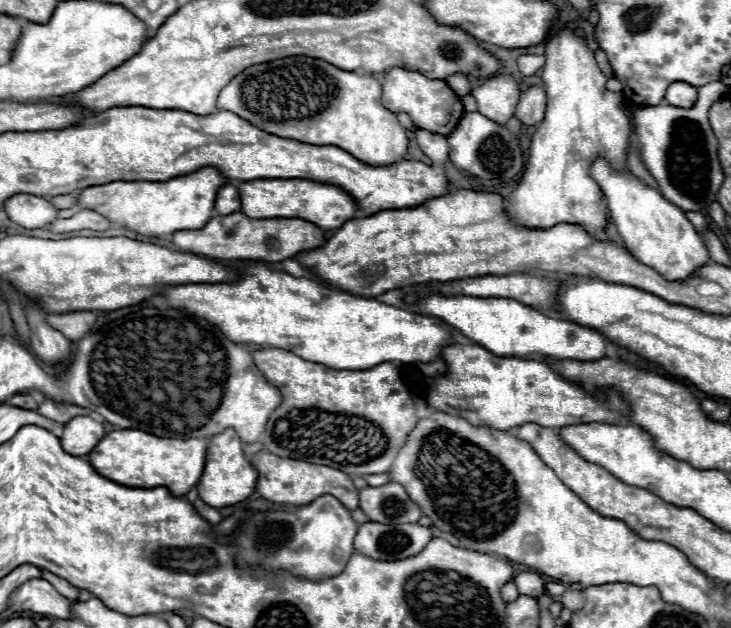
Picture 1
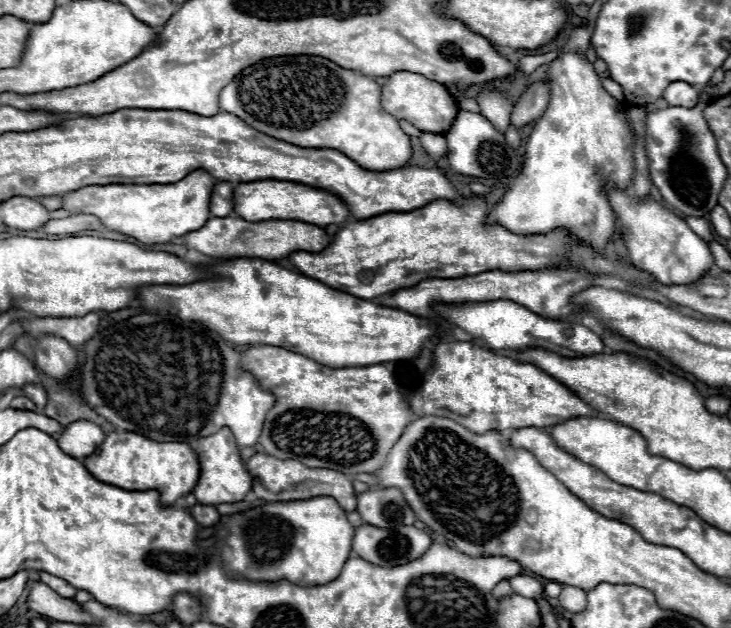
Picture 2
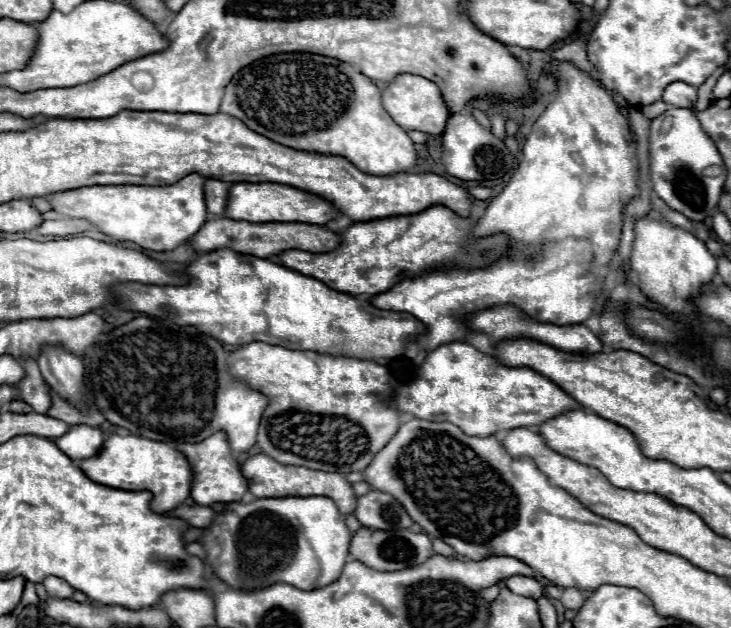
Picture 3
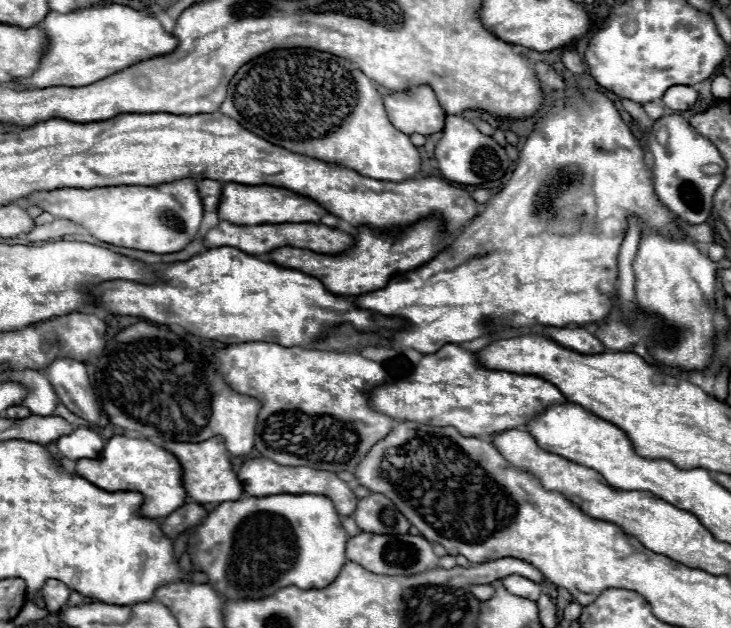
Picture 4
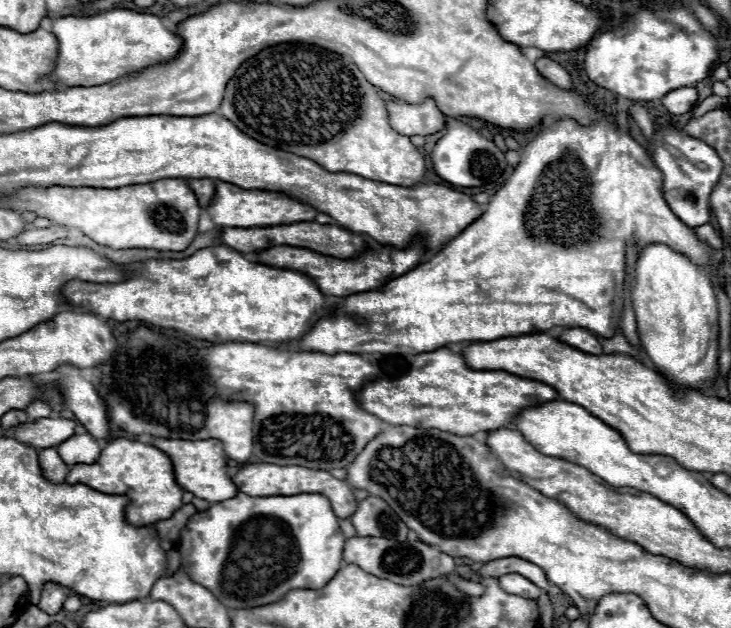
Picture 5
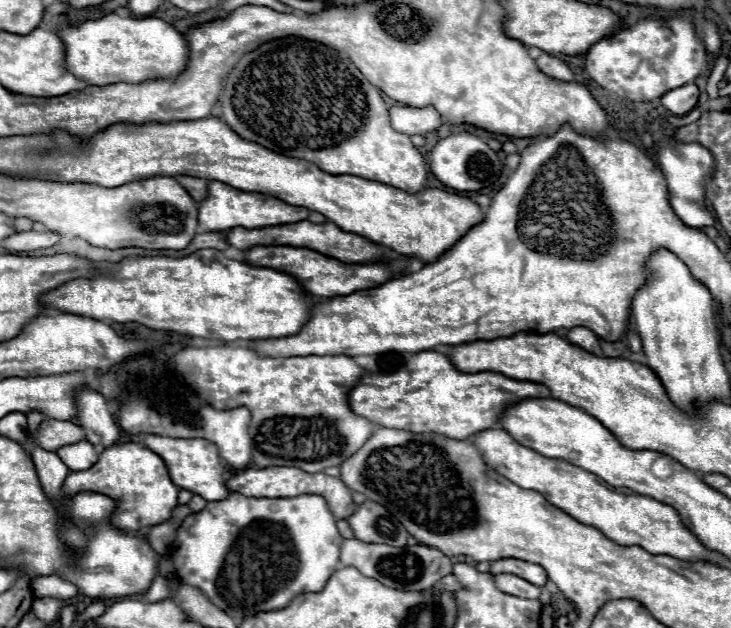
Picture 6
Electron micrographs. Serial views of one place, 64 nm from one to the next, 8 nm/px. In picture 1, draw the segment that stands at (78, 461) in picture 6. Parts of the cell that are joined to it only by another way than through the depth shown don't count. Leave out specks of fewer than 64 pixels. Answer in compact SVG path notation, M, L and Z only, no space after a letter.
M74 416L64 424L64 434L60 438L62 448L72 456L84 456L94 450L94 444L104 436L104 424L90 416Z

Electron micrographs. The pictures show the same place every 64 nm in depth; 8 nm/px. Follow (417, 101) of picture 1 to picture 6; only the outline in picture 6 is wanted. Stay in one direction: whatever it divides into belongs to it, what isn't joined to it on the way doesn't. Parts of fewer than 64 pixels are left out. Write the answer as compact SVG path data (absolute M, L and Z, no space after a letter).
M392 106L390 108L392 128L402 134L428 134L442 126L442 116L432 106L412 108L412 106Z

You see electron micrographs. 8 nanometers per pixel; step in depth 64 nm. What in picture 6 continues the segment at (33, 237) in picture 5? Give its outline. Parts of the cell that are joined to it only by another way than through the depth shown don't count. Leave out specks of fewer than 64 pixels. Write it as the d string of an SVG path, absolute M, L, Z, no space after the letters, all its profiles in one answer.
M30 230L30 232L18 232L10 238L6 238L2 242L2 246L4 246L4 250L18 254L18 252L30 252L30 250L36 250L36 248L48 248L50 244L54 244L56 238L60 238L56 232Z

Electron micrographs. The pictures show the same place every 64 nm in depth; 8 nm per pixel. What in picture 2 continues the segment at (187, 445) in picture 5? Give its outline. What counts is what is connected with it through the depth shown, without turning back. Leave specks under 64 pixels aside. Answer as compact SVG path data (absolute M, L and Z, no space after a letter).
M222 428L220 432L206 436L198 442L192 444L192 448L196 450L198 458L200 458L200 480L194 488L196 500L200 504L234 504L246 498L246 494L252 488L252 476L250 472L246 472L246 464L240 456L240 448L234 440L234 434L228 428Z

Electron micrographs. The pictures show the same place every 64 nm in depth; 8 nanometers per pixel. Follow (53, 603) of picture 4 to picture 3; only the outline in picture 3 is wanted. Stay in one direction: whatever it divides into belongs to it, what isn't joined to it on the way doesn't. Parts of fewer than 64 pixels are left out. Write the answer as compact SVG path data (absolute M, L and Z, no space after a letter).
M46 576L42 580L42 584L44 584L46 592L50 592L52 596L58 596L58 598L72 598L72 594L74 594L74 588L56 576Z

